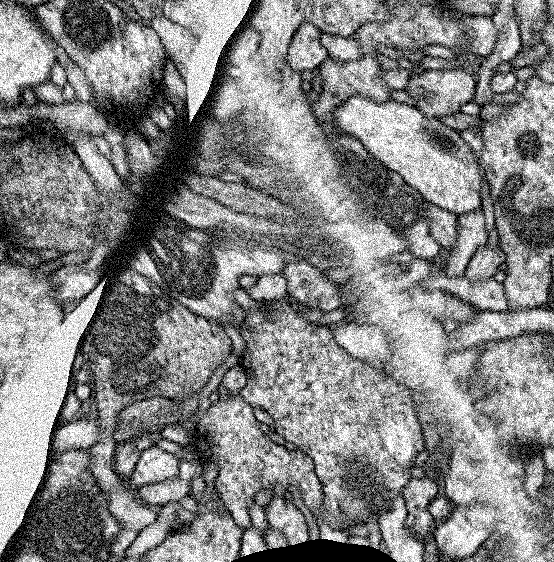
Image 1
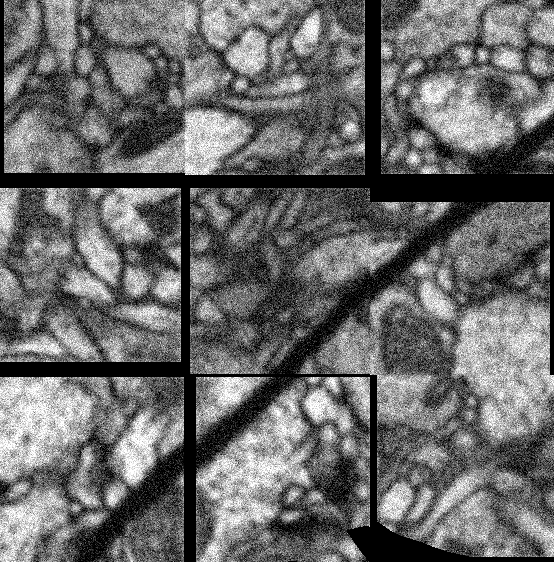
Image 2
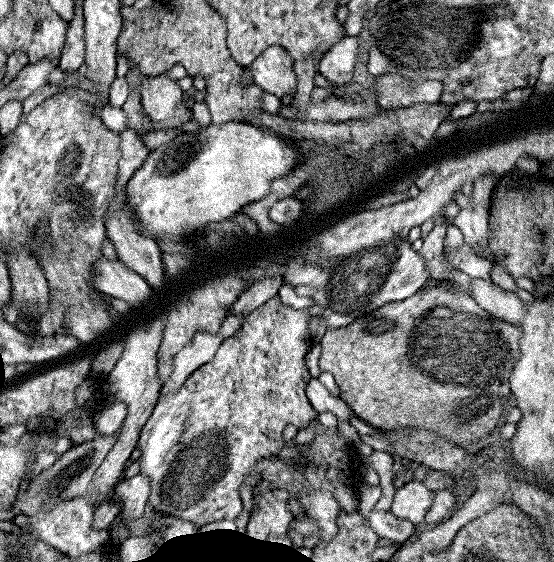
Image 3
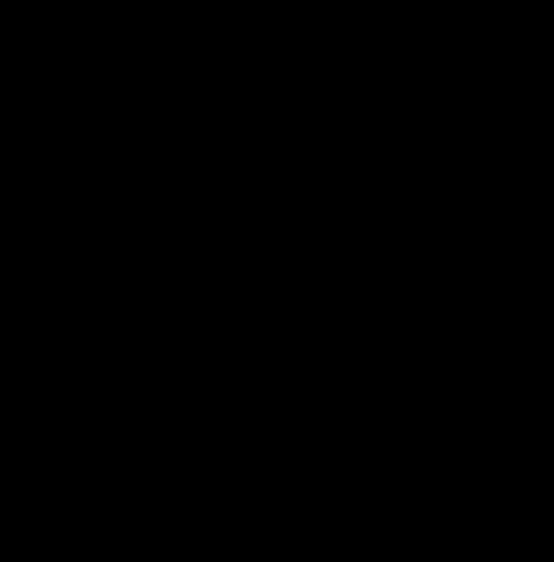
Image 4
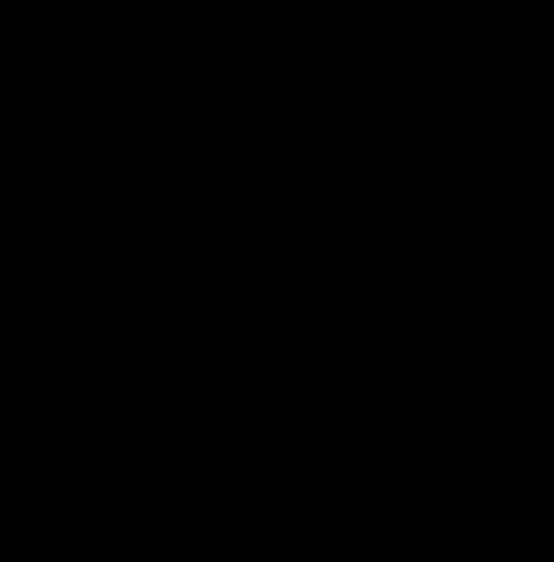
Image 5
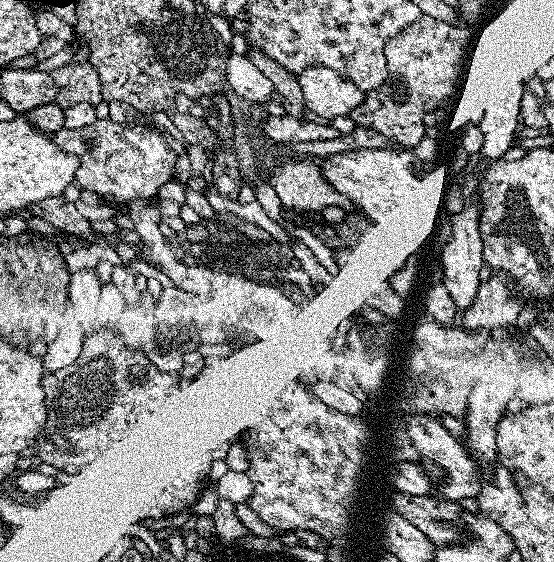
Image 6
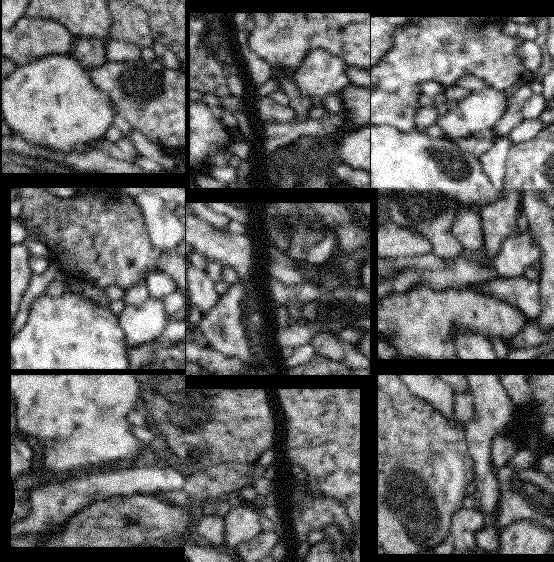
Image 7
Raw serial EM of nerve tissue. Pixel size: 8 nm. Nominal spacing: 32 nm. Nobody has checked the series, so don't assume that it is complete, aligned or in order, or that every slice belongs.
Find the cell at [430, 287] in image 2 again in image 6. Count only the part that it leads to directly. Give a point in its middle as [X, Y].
[65, 350]

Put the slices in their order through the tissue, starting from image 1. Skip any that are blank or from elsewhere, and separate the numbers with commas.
1, 7, 3, 2, 6

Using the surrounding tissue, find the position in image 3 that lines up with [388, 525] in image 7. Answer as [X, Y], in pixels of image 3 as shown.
[219, 494]

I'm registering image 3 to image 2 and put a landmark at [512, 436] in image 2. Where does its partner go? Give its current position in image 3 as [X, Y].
[548, 456]

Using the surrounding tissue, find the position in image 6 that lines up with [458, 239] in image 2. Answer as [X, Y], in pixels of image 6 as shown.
[53, 291]

